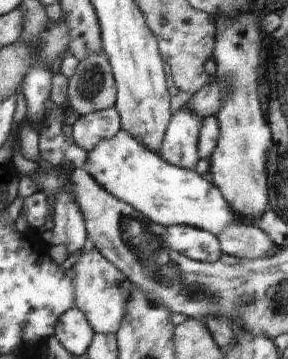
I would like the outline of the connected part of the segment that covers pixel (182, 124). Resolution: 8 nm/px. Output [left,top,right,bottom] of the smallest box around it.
[160,108,203,170]

